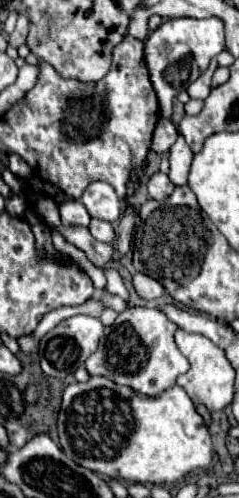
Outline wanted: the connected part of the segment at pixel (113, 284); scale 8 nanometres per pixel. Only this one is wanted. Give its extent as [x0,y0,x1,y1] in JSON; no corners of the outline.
[105,269,129,303]

